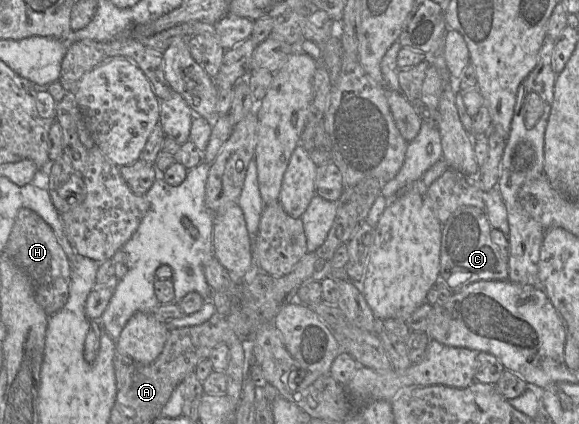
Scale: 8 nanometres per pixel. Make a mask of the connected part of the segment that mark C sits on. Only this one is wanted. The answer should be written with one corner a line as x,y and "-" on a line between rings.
473,206
458,208
443,224
439,275
455,293
477,281
508,279
509,258
501,256
491,239
491,229
485,211

